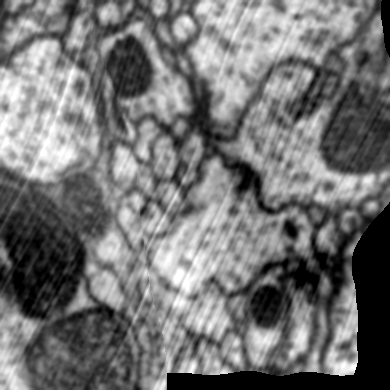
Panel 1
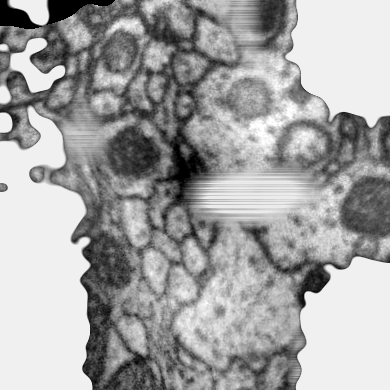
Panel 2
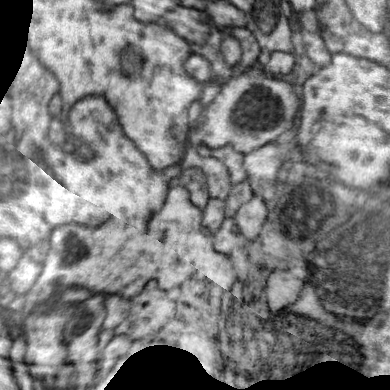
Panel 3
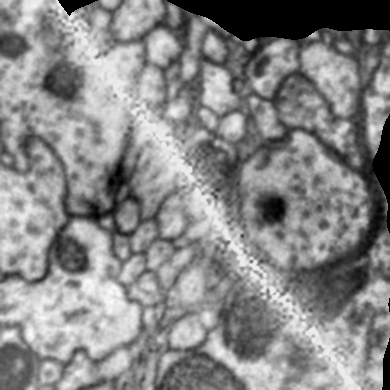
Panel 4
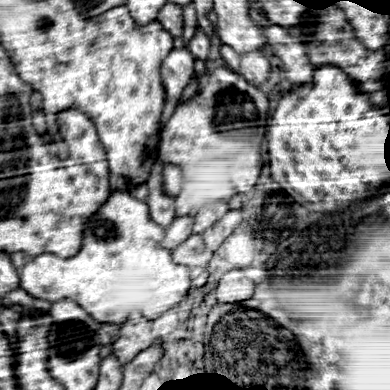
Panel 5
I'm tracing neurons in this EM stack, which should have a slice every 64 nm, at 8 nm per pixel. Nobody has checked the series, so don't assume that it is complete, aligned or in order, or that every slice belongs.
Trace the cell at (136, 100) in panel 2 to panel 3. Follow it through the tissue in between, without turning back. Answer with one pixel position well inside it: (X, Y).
(251, 52)

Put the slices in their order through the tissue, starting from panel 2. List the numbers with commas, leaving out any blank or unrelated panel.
2, 3, 1, 5, 4

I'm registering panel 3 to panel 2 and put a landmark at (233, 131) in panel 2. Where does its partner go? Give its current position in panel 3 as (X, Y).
(152, 99)

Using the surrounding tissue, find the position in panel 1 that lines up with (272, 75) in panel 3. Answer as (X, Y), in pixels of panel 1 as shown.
(117, 28)

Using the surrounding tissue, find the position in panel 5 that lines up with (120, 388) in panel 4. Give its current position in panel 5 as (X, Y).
(175, 341)

